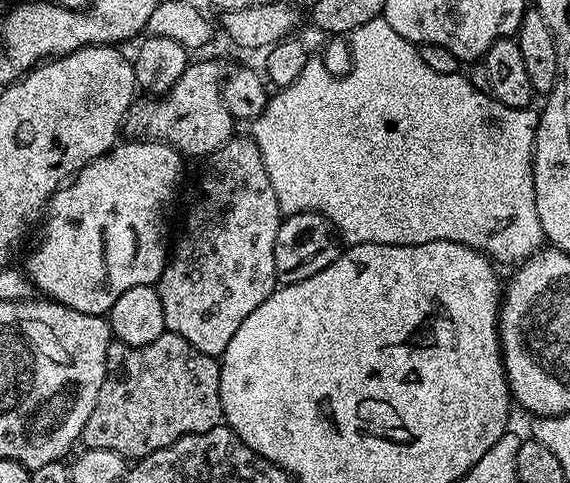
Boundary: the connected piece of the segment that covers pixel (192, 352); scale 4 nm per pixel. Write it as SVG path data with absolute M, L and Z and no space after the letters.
M163 333L150 344L128 346L113 340L106 352L106 376L102 380L102 392L94 400L94 412L86 420L82 442L87 449L106 448L118 452L125 460L139 460L150 452L158 452L174 444L182 436L210 432L221 425L224 416L220 399L220 363L206 352L198 352L182 336Z

